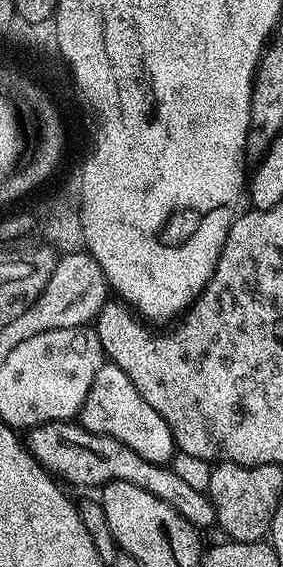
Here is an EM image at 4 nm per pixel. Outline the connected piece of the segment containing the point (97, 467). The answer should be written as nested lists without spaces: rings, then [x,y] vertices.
[[[54,421],[29,427],[26,431],[26,446],[49,475],[65,484],[73,483],[76,487],[93,489],[99,489],[106,483],[138,485],[138,489],[146,489],[146,493],[154,493],[154,497],[166,501],[166,505],[173,507],[179,515],[186,517],[186,521],[190,521],[198,529],[217,526],[214,505],[201,488],[199,491],[198,488],[192,487],[191,481],[183,479],[178,472],[171,471],[171,466],[146,461],[146,457],[122,445],[122,441],[106,437],[102,433],[90,433],[81,427],[79,422]]]

